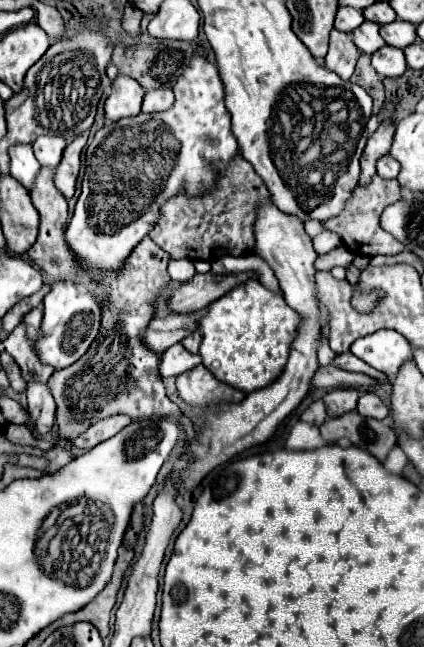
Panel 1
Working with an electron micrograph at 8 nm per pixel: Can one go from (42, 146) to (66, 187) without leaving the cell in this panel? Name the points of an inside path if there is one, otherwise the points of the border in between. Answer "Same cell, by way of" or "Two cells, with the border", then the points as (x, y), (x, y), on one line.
Two cells, with the border (55, 169), (60, 165), (64, 150), (67, 148), (67, 145), (69, 143)

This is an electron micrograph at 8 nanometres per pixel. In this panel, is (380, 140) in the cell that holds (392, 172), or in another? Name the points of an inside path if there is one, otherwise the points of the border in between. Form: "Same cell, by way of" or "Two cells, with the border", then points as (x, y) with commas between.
Two cells, with the border (377, 175), (377, 161), (380, 158), (382, 158), (382, 156), (385, 156), (386, 154), (390, 153)

